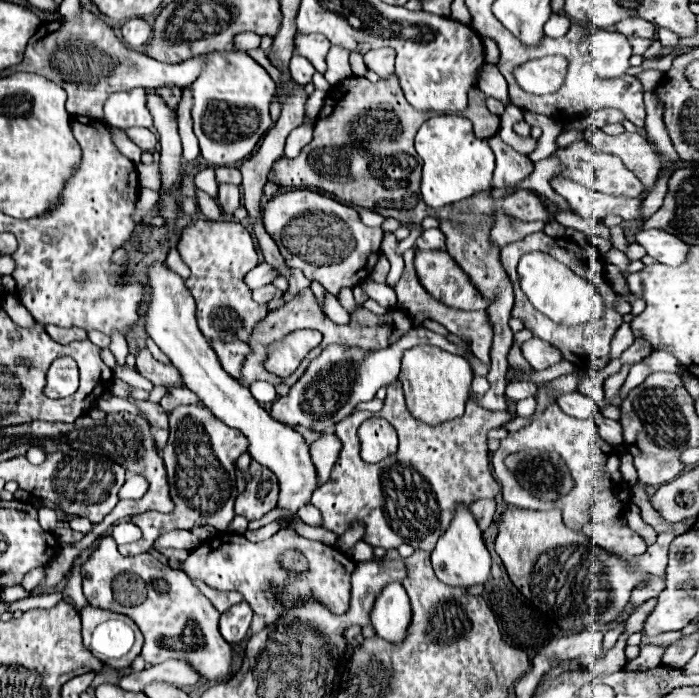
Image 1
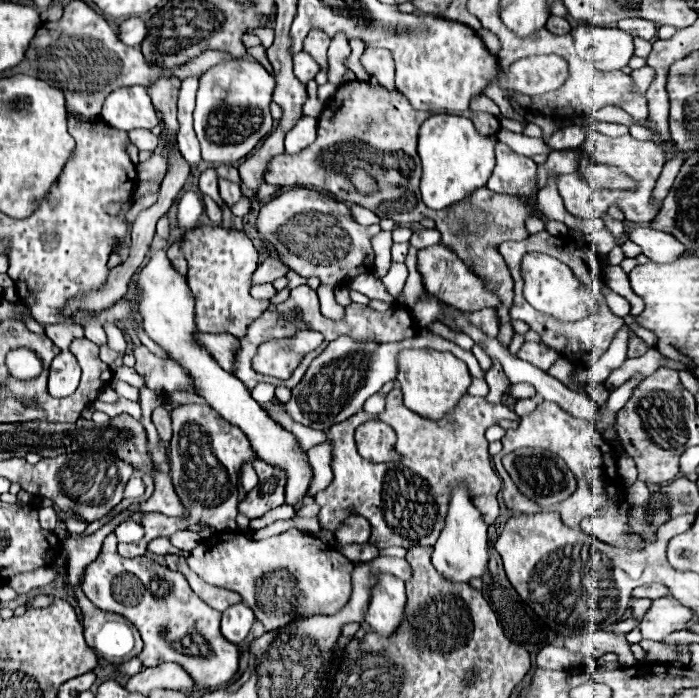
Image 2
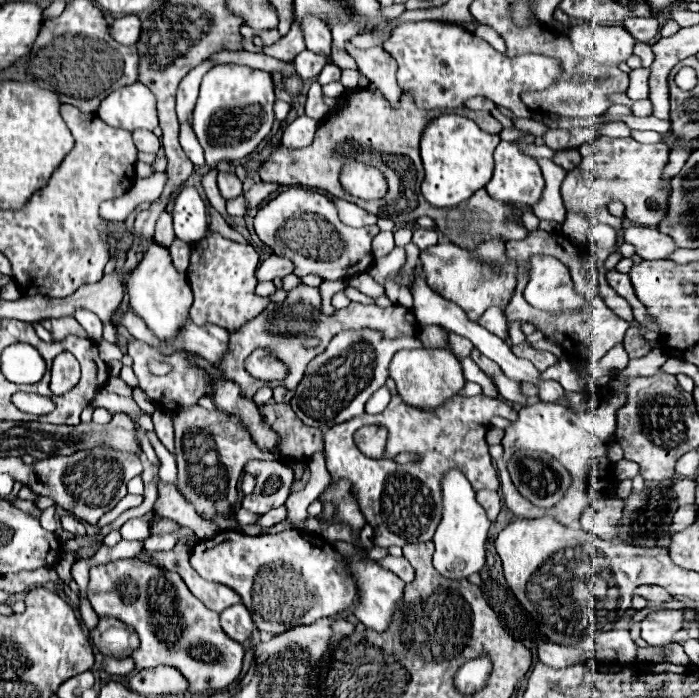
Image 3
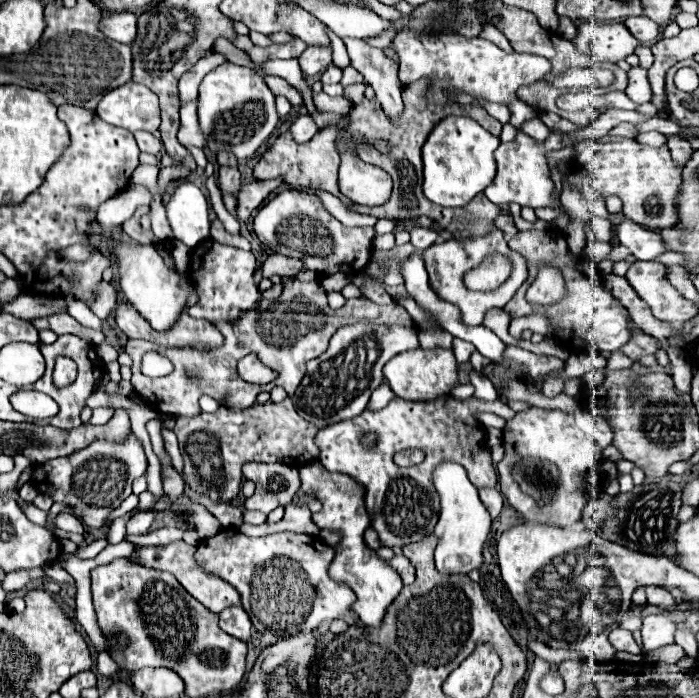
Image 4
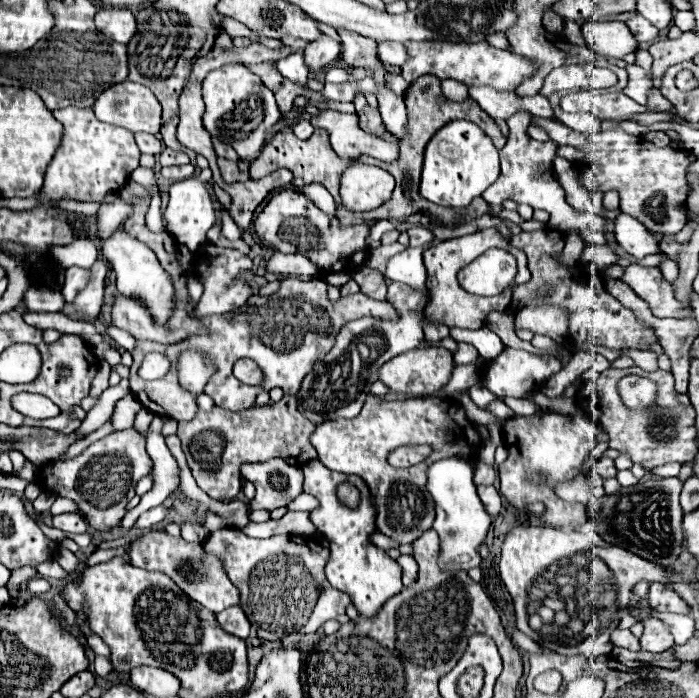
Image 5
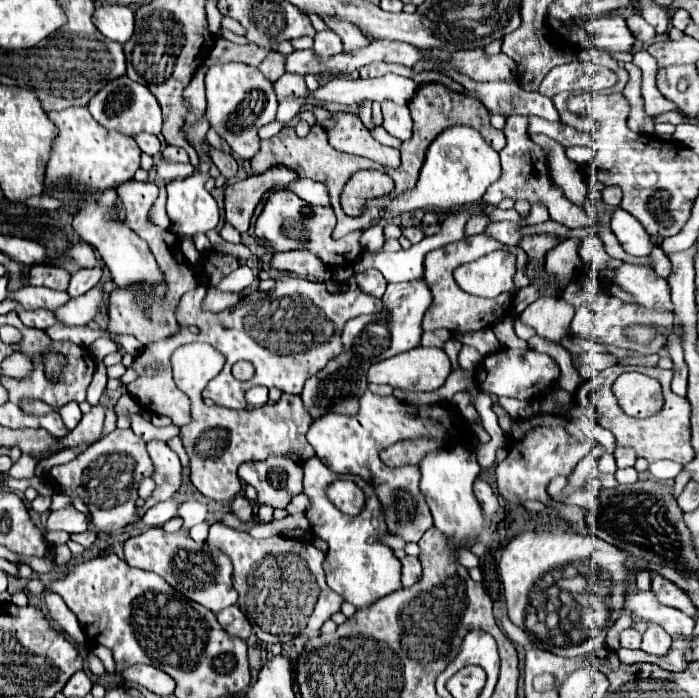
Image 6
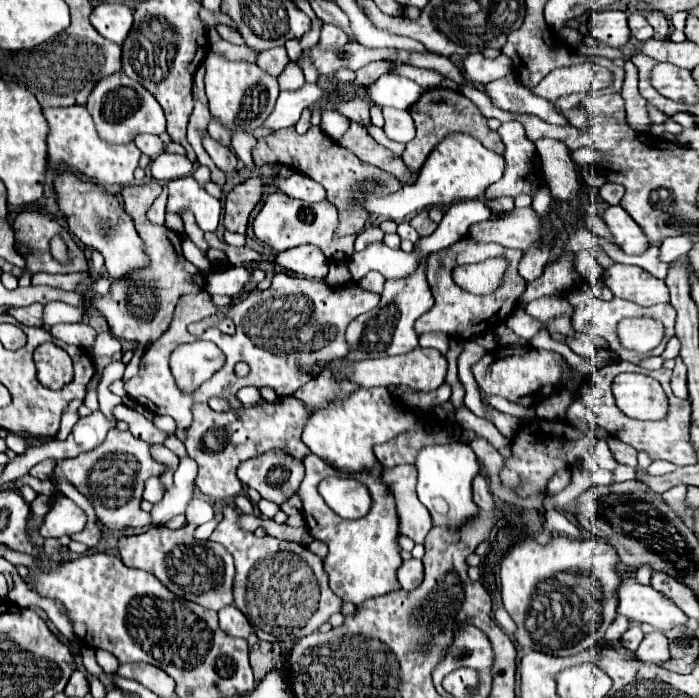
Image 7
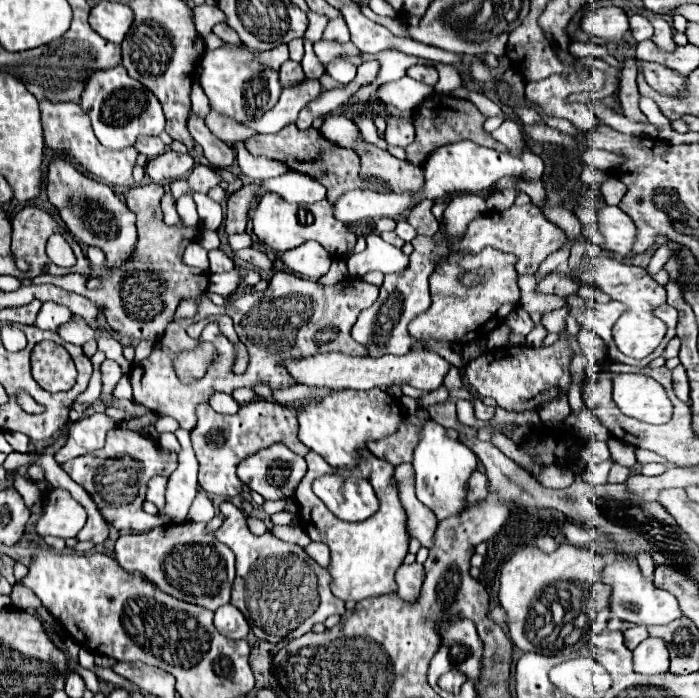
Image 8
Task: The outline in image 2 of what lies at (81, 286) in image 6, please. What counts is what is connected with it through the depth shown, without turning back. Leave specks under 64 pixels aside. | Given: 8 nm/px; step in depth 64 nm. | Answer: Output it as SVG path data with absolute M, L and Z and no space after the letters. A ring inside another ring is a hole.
M86 324L84 330L86 330L86 338L92 340L94 344L98 344L98 346L106 344L106 334L104 334L104 330L98 324Z

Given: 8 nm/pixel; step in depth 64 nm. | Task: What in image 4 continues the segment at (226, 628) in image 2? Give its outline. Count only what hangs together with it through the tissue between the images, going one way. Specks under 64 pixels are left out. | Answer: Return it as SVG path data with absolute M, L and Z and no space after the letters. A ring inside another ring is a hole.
M230 606L220 612L220 628L228 632L230 636L236 636L238 640L248 640L250 638L250 616L242 606Z

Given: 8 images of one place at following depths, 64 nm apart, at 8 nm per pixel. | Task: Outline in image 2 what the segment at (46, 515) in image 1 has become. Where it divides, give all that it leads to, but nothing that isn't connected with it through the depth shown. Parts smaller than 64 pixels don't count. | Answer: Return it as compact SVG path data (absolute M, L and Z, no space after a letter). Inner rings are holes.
M40 508L40 524L44 530L54 530L56 528L56 512L54 508Z

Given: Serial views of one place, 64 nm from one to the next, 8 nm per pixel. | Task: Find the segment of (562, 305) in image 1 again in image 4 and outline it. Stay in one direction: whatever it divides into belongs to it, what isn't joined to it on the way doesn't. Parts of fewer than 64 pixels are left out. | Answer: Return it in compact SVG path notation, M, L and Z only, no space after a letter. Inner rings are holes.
M542 264L526 292L526 300L538 306L552 306L566 298L566 282L558 266Z

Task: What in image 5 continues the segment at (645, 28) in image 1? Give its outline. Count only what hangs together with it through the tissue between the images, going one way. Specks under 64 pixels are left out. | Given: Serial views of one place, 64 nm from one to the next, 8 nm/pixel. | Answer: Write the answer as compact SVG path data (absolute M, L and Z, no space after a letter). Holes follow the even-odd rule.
M636 14L634 18L630 18L626 24L628 24L628 28L632 30L632 34L636 36L636 40L638 40L640 44L654 42L656 36L658 36L658 28L652 26L652 24L650 24L646 18L642 18L640 14Z

